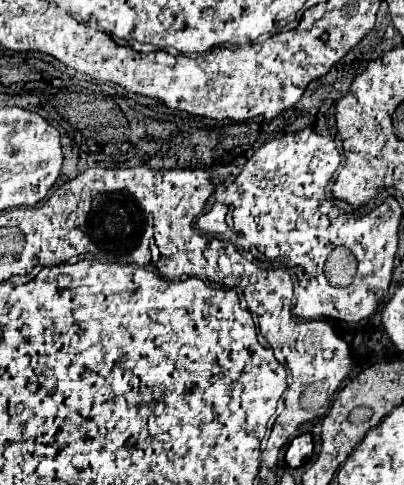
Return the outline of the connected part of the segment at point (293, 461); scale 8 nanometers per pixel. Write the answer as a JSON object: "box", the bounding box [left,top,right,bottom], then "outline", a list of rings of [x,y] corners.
{"box":[286,434,312,468],"outline":[[[300,434],[300,436],[296,436],[292,442],[290,442],[290,446],[288,446],[288,450],[286,450],[286,464],[290,466],[290,468],[300,468],[302,464],[306,464],[308,462],[308,458],[312,456],[312,436],[310,434]]]}

